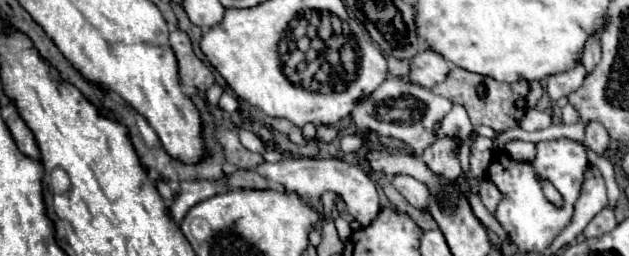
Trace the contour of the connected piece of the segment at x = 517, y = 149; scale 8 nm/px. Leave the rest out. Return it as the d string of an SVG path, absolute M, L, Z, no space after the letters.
M510 141L504 147L504 153L510 155L512 159L522 159L522 161L530 163L530 159L534 159L534 155L536 155L536 145L534 143L524 143L524 141Z

